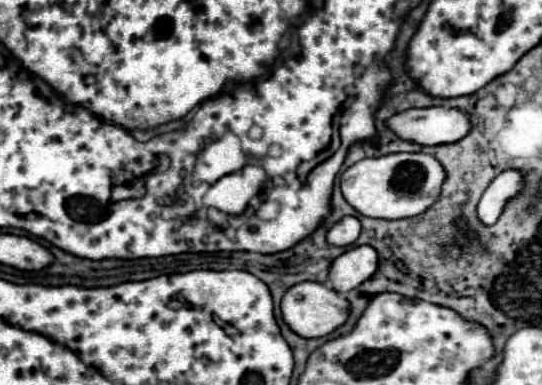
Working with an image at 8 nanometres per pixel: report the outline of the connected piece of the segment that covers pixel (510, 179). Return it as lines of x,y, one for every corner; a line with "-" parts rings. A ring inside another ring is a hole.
506,169
502,171
484,191
480,203
478,203
478,217
482,223
492,225
496,219
500,219
506,203
514,199
526,185
524,173
516,169

